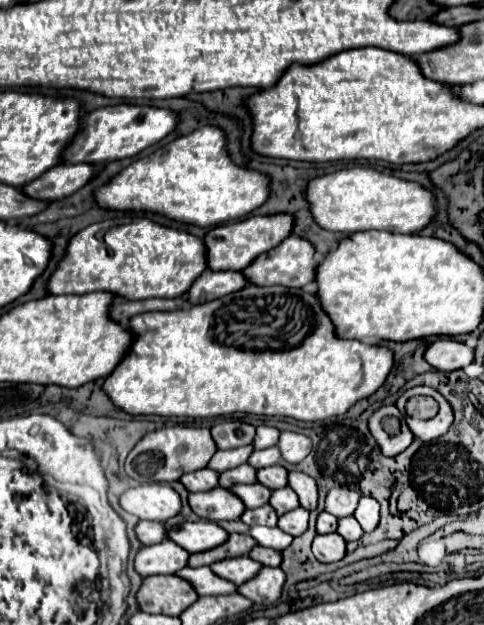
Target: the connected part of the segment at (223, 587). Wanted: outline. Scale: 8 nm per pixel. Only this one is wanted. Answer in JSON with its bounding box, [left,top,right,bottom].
[179,566,237,596]

